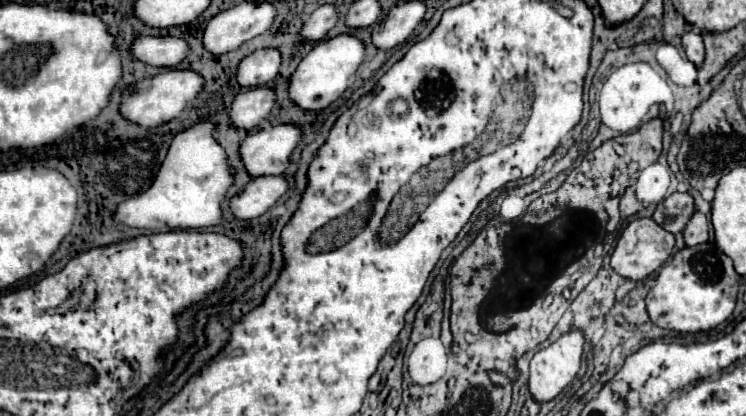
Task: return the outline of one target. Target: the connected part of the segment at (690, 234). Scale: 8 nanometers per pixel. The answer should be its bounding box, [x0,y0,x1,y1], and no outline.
[682,210,708,246]

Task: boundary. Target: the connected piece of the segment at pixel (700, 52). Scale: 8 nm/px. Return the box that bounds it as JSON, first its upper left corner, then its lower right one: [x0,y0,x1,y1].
[682,26,704,66]

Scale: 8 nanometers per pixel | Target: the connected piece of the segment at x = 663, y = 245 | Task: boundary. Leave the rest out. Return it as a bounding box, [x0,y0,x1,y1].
[612,218,674,280]

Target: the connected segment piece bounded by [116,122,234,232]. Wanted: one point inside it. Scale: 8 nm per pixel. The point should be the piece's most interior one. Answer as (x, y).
(188, 192)

